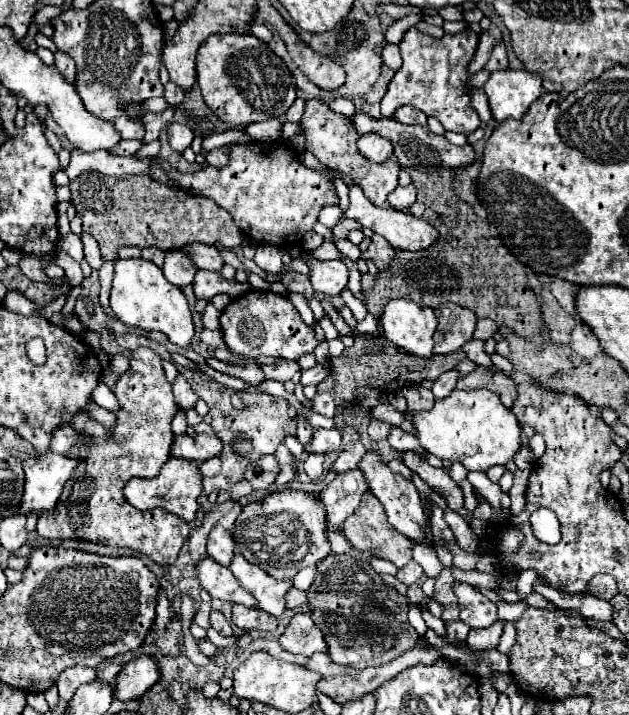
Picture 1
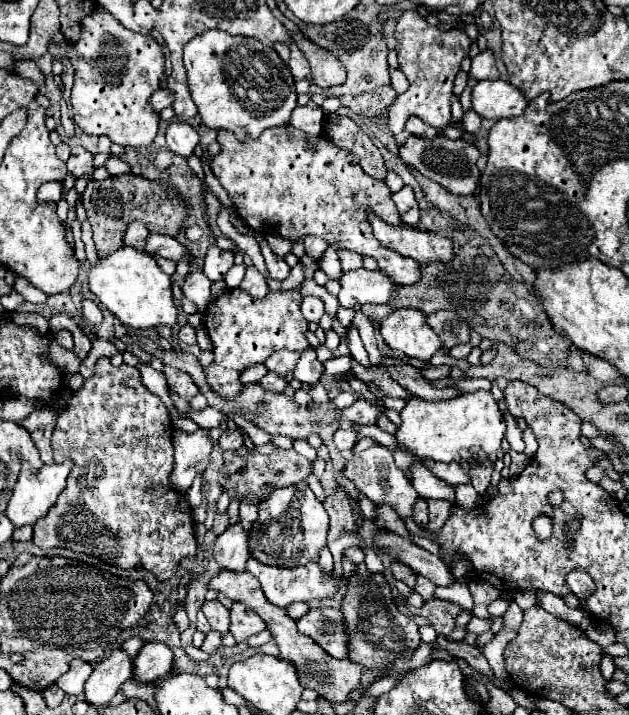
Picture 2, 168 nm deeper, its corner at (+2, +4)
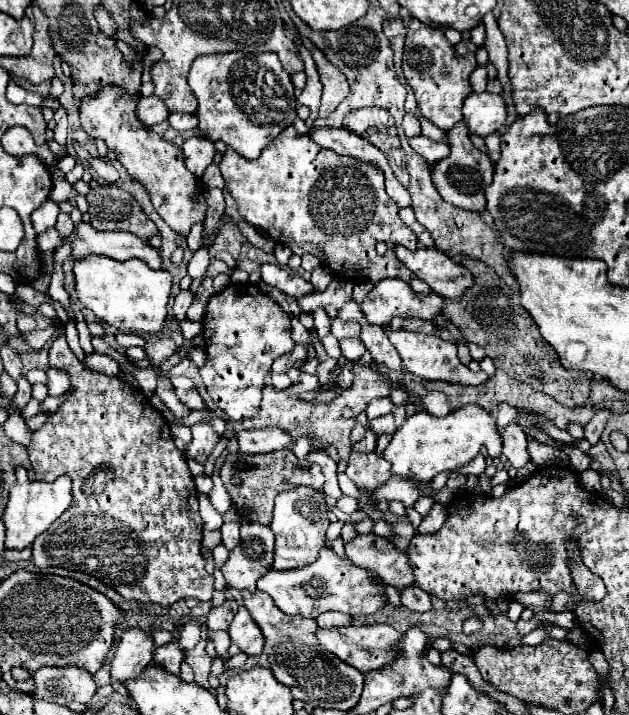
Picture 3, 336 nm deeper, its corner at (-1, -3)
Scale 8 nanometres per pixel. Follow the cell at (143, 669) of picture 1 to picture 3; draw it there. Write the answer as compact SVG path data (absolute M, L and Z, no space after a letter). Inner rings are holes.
M173 641L173 643L167 643L163 647L157 647L155 653L153 653L153 665L169 671L169 673L175 673L179 675L179 665L181 661L185 659L185 653L181 651L181 647Z

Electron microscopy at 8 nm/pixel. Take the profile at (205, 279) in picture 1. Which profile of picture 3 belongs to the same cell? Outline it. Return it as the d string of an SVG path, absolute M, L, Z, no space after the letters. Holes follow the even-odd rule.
M183 289L183 291L175 297L173 315L175 315L177 319L185 319L185 311L187 311L187 307L193 303L193 299L195 299L195 295L193 295L189 289Z

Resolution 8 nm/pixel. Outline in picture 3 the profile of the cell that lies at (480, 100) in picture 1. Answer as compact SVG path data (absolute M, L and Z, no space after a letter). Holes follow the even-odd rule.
M477 65L475 71L471 73L469 77L469 83L471 83L471 89L473 93L483 93L485 91L485 83L487 83L487 71L483 65Z

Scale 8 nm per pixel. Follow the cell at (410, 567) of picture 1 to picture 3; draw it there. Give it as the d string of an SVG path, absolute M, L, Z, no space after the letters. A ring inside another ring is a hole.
M409 585L409 587L401 589L399 595L401 595L401 603L403 603L407 609L411 609L411 611L421 611L421 613L423 613L423 611L429 611L429 609L431 609L431 599L429 599L429 595L427 595L425 591L421 591L419 587Z

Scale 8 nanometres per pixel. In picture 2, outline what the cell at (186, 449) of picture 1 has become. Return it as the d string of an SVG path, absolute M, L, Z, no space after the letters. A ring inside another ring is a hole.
M226 430L220 436L220 446L224 450L238 450L244 446L244 434L240 430Z

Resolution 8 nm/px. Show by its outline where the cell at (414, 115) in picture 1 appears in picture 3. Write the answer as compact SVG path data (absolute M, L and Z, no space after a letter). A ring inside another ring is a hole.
M409 137L409 145L413 147L413 151L417 151L421 157L425 157L427 163L437 163L441 159L445 159L449 155L449 145L447 143L437 143L437 141L431 141L427 137Z

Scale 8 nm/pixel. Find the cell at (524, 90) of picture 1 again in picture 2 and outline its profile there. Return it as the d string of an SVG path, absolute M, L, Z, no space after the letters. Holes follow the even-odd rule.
M482 80L472 88L472 110L480 118L502 120L520 116L526 106L526 98L510 82Z

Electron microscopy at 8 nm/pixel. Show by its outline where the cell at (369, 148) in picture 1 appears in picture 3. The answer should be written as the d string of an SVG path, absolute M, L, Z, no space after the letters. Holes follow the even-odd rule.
M411 19L407 27L405 53L403 53L403 73L407 85L415 89L417 111L443 131L449 131L457 121L461 121L463 99L471 93L469 75L477 67L475 55L457 55L455 45L451 45L441 27L431 27L419 19Z

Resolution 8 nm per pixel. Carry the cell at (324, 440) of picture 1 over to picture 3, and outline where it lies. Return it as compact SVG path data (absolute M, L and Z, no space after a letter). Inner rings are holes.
M369 429L365 433L365 439L357 441L357 443L351 443L351 451L355 451L355 453L371 453L371 451L375 451L375 441L377 441L377 435Z

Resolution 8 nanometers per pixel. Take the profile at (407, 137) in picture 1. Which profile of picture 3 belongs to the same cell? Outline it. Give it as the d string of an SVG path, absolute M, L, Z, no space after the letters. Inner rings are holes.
M457 123L453 127L453 147L451 147L449 157L441 159L441 163L431 165L431 171L433 171L433 183L439 191L439 195L447 203L453 203L461 209L469 209L469 211L477 211L477 213L481 213L485 209L485 189L491 183L493 165L489 161L487 153L483 153L471 145L465 123ZM453 167L463 167L463 169L453 169Z

